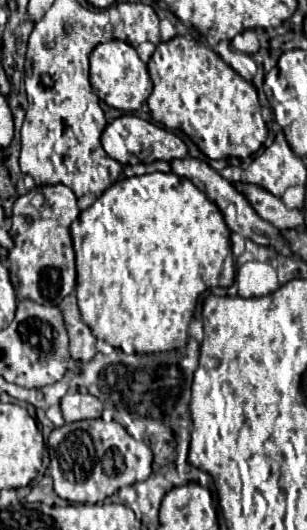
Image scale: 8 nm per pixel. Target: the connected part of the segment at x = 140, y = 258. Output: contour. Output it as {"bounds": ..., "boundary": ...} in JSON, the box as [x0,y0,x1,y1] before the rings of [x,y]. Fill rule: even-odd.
{"bounds":[71,171,235,355],"boundary":[[[155,171],[155,173],[141,175],[141,177],[135,175],[135,177],[119,179],[89,209],[81,211],[77,221],[71,223],[71,237],[73,237],[73,245],[75,245],[75,255],[77,255],[77,301],[79,301],[81,317],[91,327],[93,335],[97,339],[103,339],[103,341],[96,341],[97,353],[100,352],[102,355],[111,355],[115,349],[121,349],[126,354],[151,354],[157,353],[157,351],[183,349],[187,345],[187,329],[189,329],[191,317],[195,313],[195,305],[197,305],[199,295],[205,293],[207,289],[213,289],[213,287],[231,287],[235,281],[235,259],[231,253],[231,231],[227,229],[219,207],[213,201],[209,201],[205,197],[205,193],[199,191],[191,181],[187,181],[175,173]]]}

